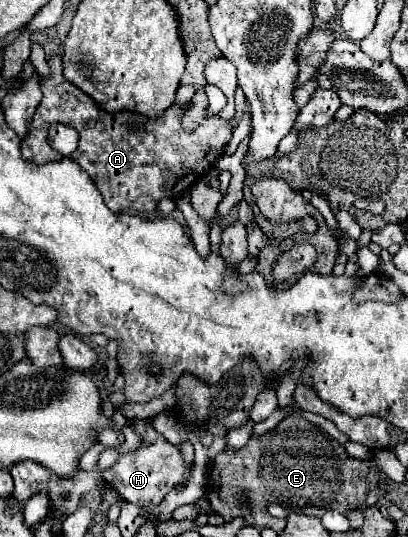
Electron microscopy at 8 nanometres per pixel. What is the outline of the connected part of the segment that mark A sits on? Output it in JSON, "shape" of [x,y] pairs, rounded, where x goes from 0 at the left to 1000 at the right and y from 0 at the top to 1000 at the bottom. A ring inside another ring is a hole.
{"shape":[[[127,104],[118,112],[118,123],[123,142],[113,145],[98,142],[69,112],[59,115],[49,142],[39,145],[39,160],[54,160],[64,156],[64,149],[88,145],[108,171],[103,190],[88,201],[88,216],[69,235],[69,250],[49,264],[54,291],[88,305],[147,298],[147,283],[113,264],[113,242],[147,227],[176,235],[181,242],[191,242],[196,261],[191,276],[172,287],[172,298],[186,298],[221,324],[275,395],[373,395],[392,369],[436,369],[480,335],[490,335],[510,313],[529,305],[569,253],[569,238],[559,235],[559,227],[539,223],[534,216],[515,216],[510,209],[480,246],[451,246],[441,235],[441,216],[461,201],[461,194],[426,194],[382,223],[363,223],[358,216],[343,216],[333,209],[265,212],[240,201],[221,179],[157,149],[147,104]]]}

